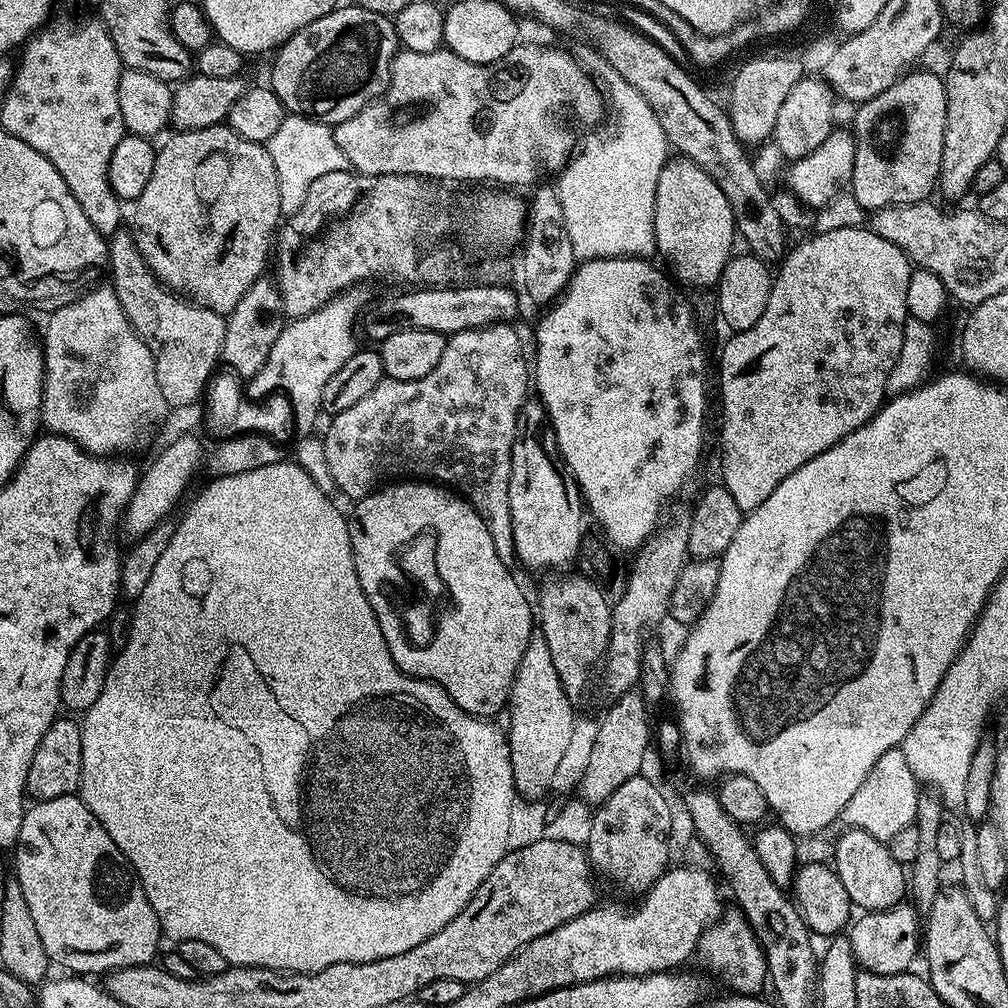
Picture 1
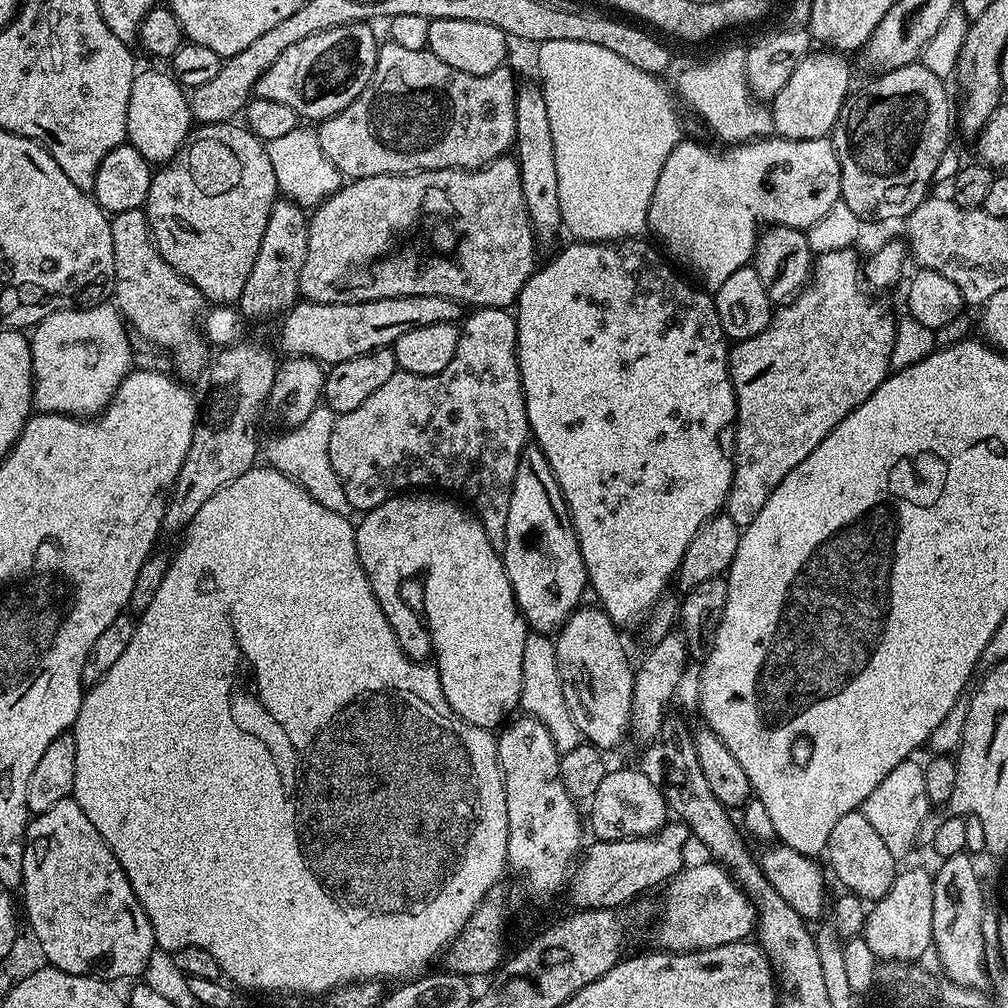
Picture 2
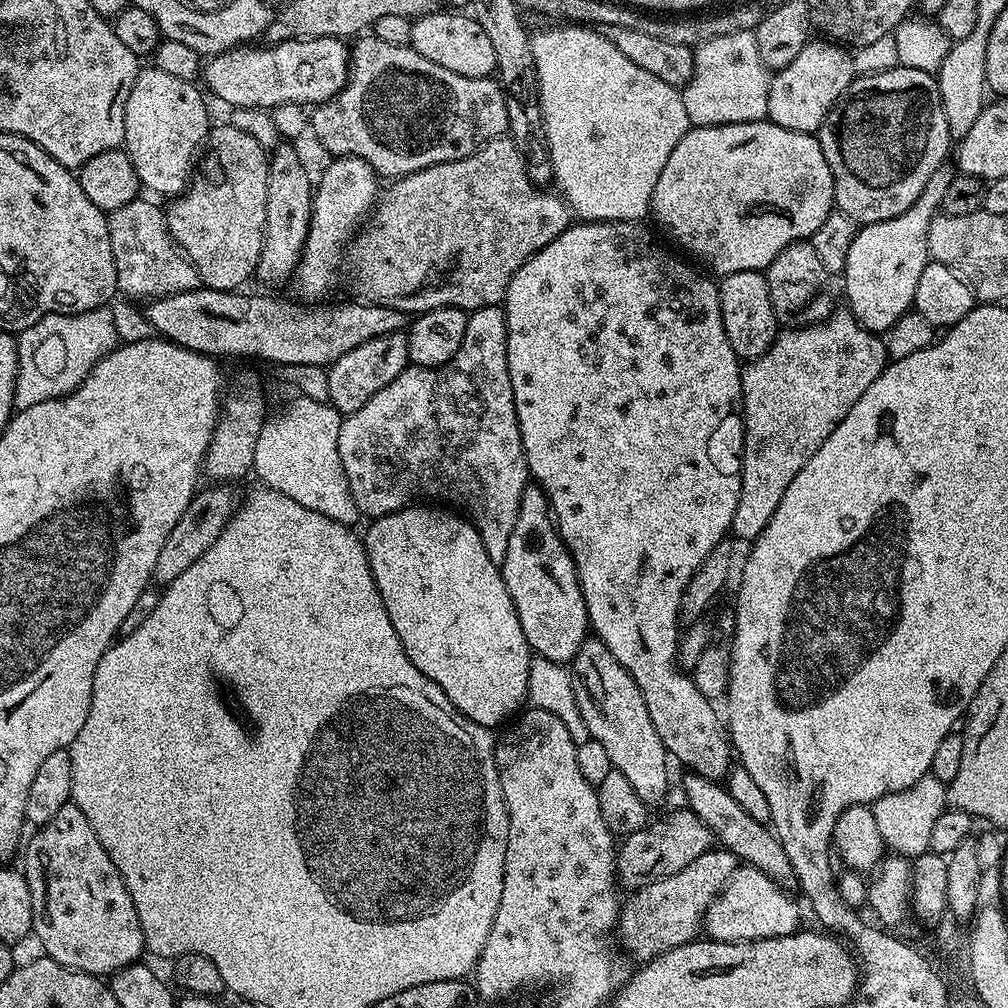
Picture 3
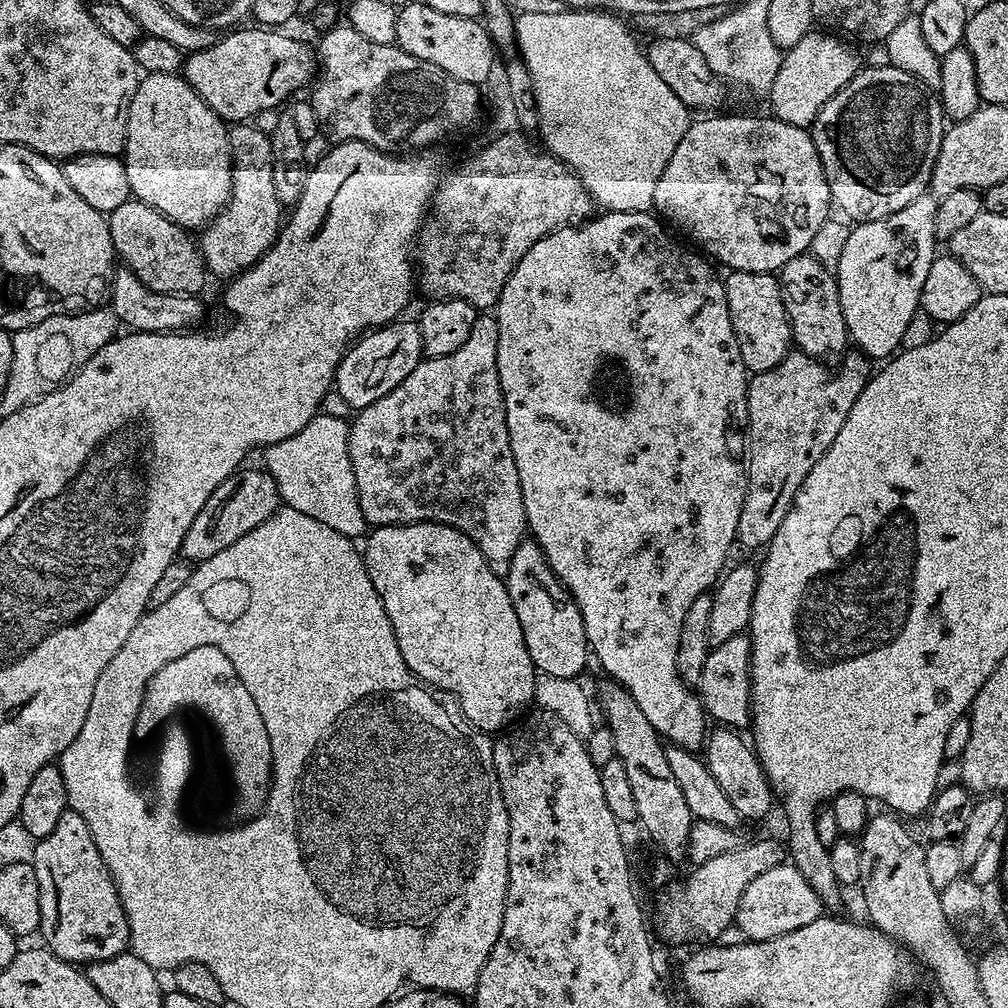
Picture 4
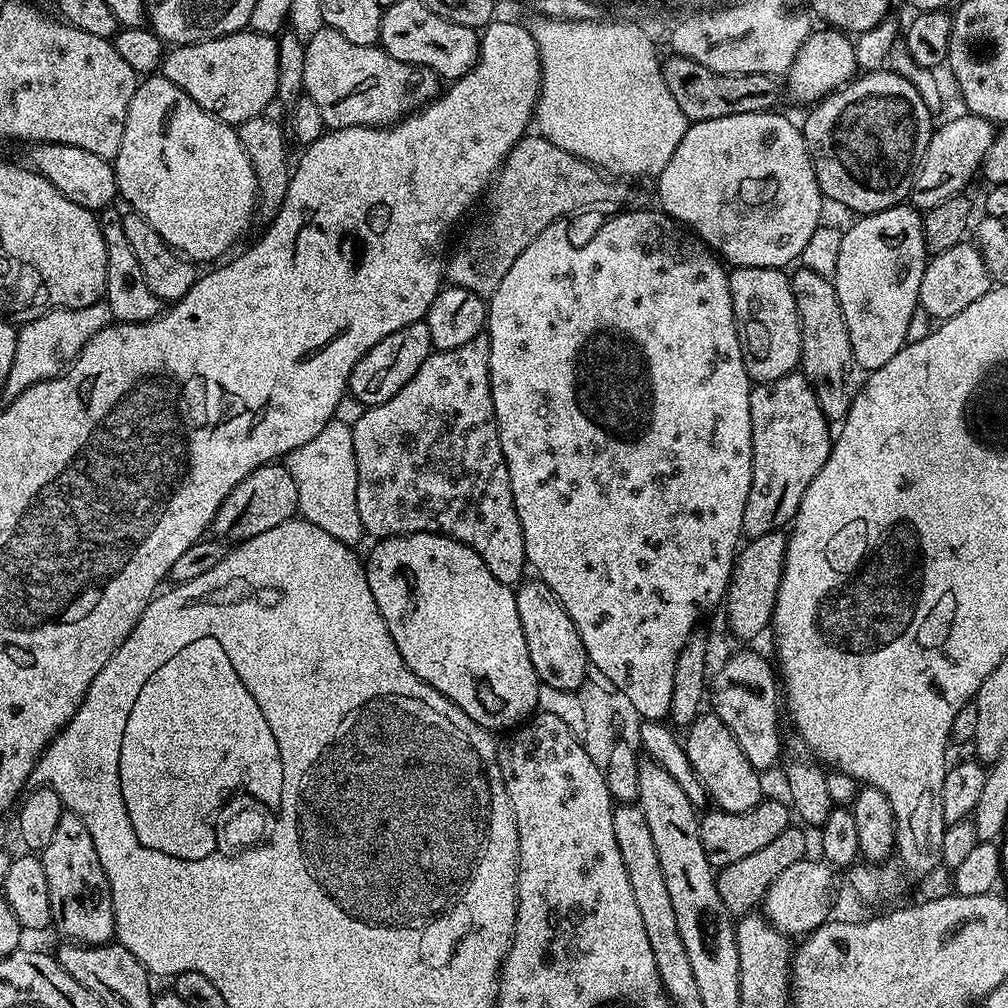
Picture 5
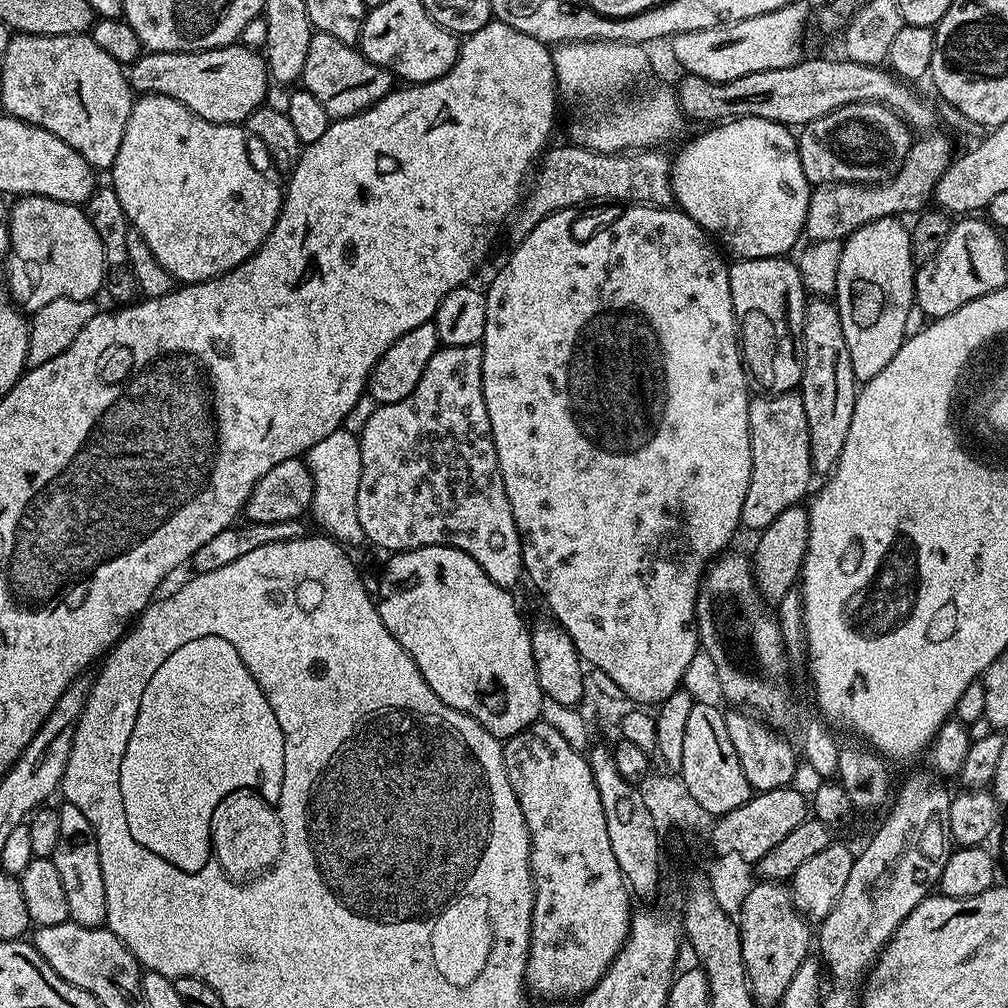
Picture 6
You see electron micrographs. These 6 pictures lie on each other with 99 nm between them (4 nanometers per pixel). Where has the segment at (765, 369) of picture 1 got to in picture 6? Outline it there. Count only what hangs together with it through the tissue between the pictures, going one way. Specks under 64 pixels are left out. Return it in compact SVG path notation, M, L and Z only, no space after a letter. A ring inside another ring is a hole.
M796 390L783 392L777 396L771 394L753 395L748 402L748 417L750 418L750 434L752 435L752 473L750 474L750 490L746 490L746 502L742 502L742 518L740 522L745 529L756 528L755 530L763 530L766 526L770 526L770 522L774 522L774 518L778 518L778 514L782 514L782 510L797 507L803 501L800 499L804 495L806 495L805 497L809 495L808 483L811 482L812 476L814 477L812 459L810 458L810 430L806 422L806 410L802 406L802 398L799 391Z

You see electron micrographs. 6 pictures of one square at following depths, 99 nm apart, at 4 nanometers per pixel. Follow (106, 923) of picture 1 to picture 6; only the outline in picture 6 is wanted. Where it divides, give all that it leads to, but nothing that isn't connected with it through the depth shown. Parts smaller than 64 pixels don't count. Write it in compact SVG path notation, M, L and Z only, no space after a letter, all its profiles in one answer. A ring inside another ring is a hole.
M64 802L58 808L58 842L51 859L62 877L62 890L66 892L68 919L87 928L99 928L106 921L106 890L102 882L102 862L98 862L98 842L94 826L78 806Z

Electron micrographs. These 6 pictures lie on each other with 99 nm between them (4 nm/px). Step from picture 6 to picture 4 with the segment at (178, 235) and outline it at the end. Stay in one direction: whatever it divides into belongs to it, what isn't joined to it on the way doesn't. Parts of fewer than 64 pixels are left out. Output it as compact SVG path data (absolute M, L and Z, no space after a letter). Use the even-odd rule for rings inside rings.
M149 72L141 79L128 107L122 159L132 196L154 206L154 210L183 228L200 230L211 224L232 197L228 128L183 75Z

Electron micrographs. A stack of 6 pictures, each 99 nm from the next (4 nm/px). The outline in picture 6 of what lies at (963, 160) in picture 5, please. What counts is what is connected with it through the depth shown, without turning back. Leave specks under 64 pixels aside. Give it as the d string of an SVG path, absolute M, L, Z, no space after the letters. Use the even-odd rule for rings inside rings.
M924 134L910 146L900 169L887 182L879 184L825 184L817 187L810 198L804 232L809 241L822 239L847 240L854 230L887 216L919 213L929 207L944 171L954 159L952 144L936 134Z

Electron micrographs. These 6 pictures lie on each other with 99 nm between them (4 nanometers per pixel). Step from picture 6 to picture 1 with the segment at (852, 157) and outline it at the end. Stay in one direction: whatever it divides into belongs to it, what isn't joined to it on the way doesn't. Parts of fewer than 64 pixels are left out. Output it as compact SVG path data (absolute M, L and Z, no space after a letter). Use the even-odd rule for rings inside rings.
M909 71L886 90L882 90L882 94L865 100L857 107L856 117L850 125L856 137L850 191L865 210L927 200L937 187L942 162L942 142L946 134L946 90L939 75L916 71Z

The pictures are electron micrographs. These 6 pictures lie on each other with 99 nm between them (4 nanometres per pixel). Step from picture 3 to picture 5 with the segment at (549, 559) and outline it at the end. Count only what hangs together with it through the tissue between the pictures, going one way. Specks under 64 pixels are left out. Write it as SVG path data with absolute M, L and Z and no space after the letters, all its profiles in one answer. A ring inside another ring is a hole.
M538 578L525 579L515 589L515 594L518 618L522 622L522 634L526 634L526 650L530 654L530 662L534 662L537 678L546 686L577 693L585 680L589 662L586 650L582 646L582 638L578 630L574 630L574 622L570 622L570 614L566 614L562 602L558 602L554 590L550 590L550 586L546 586L546 582Z

